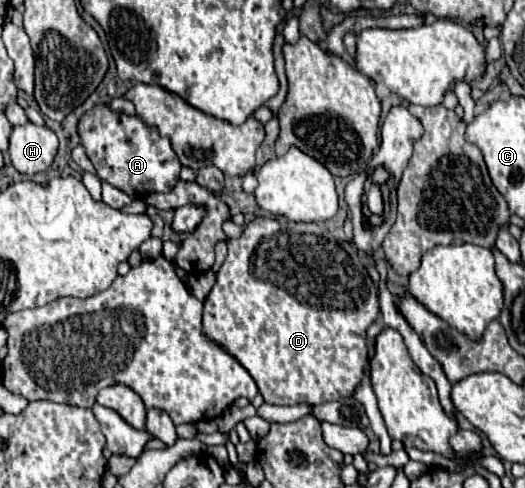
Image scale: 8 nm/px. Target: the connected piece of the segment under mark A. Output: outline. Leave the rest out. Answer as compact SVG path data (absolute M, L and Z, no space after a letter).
M99 102L79 118L77 134L87 158L97 170L97 178L109 182L135 200L143 200L153 192L169 192L179 180L181 162L177 160L169 138L163 138L157 128L145 124L137 114L127 116L125 112L115 112L107 104Z

